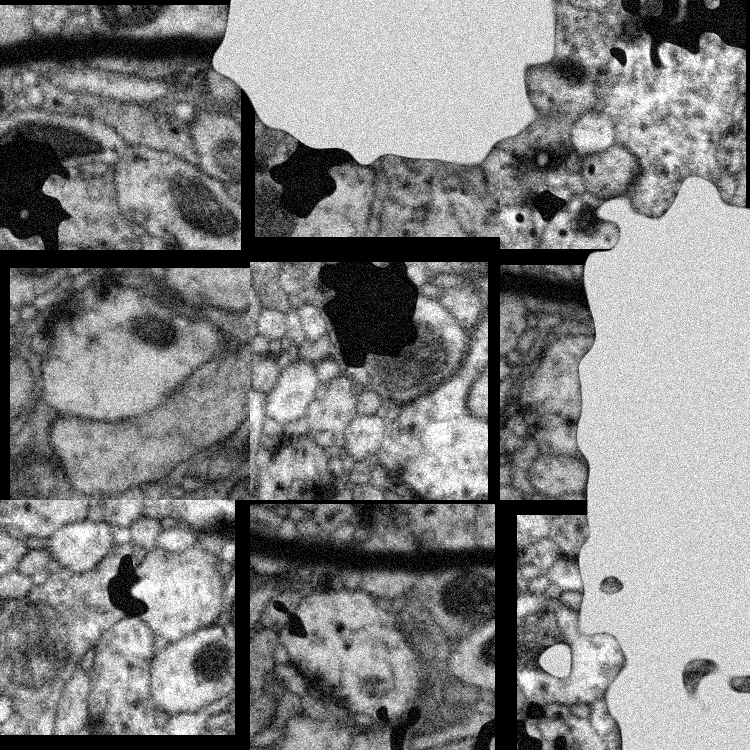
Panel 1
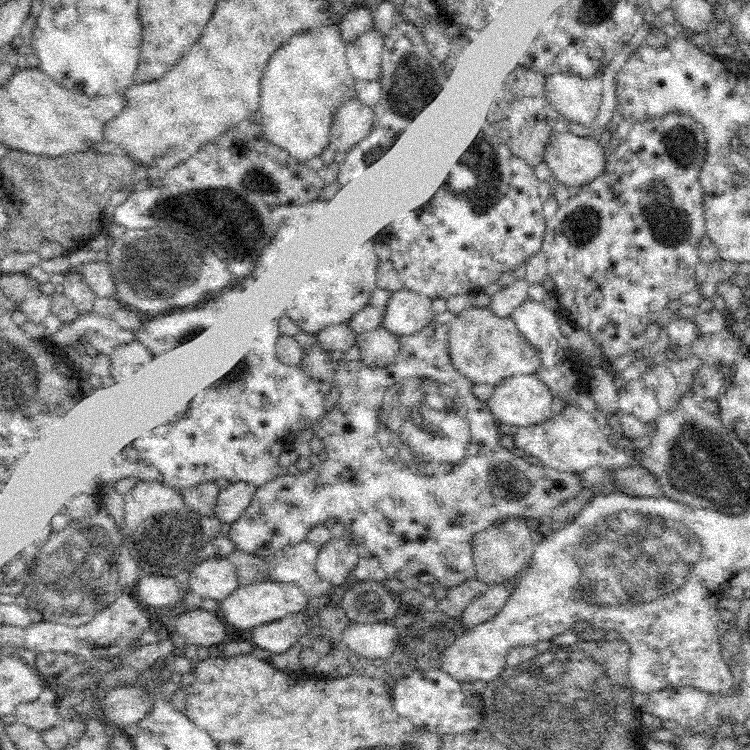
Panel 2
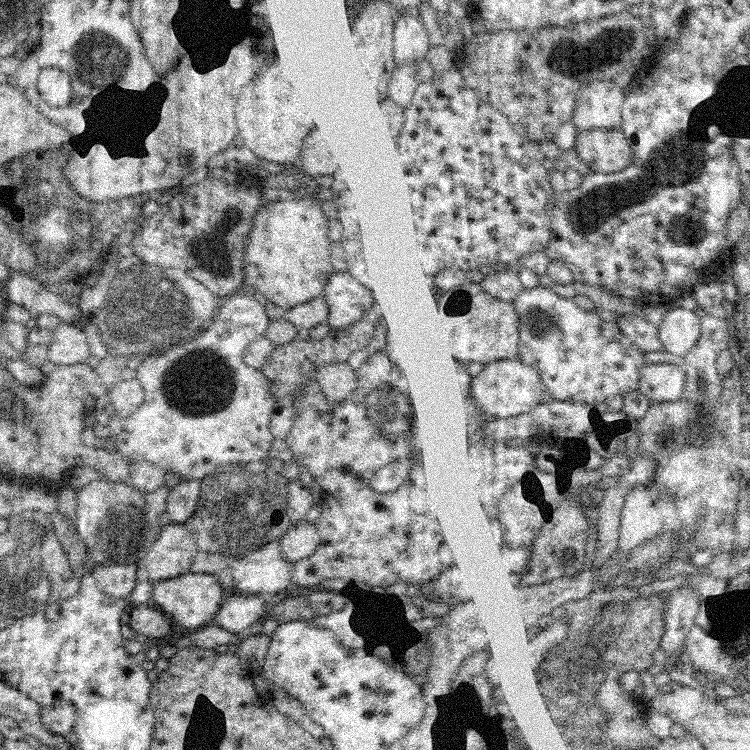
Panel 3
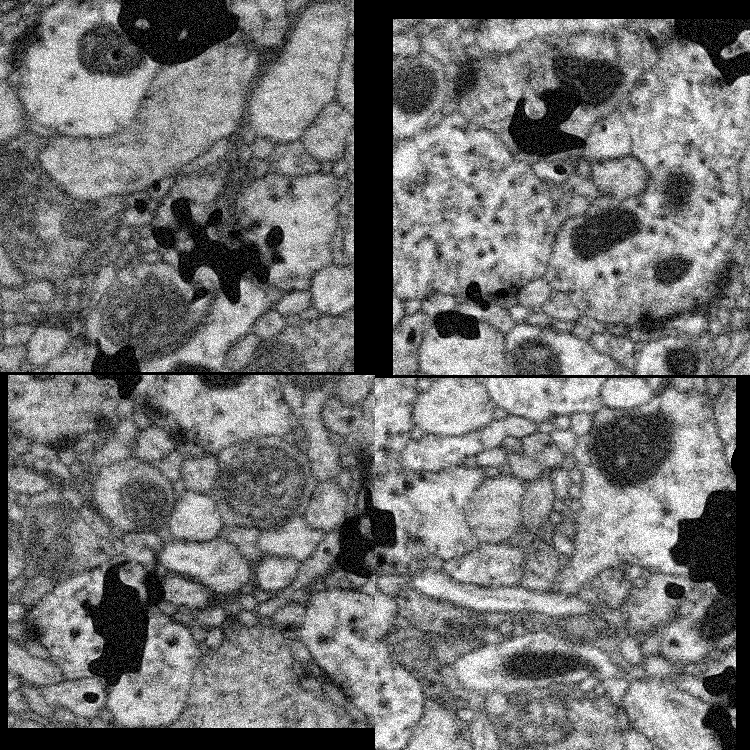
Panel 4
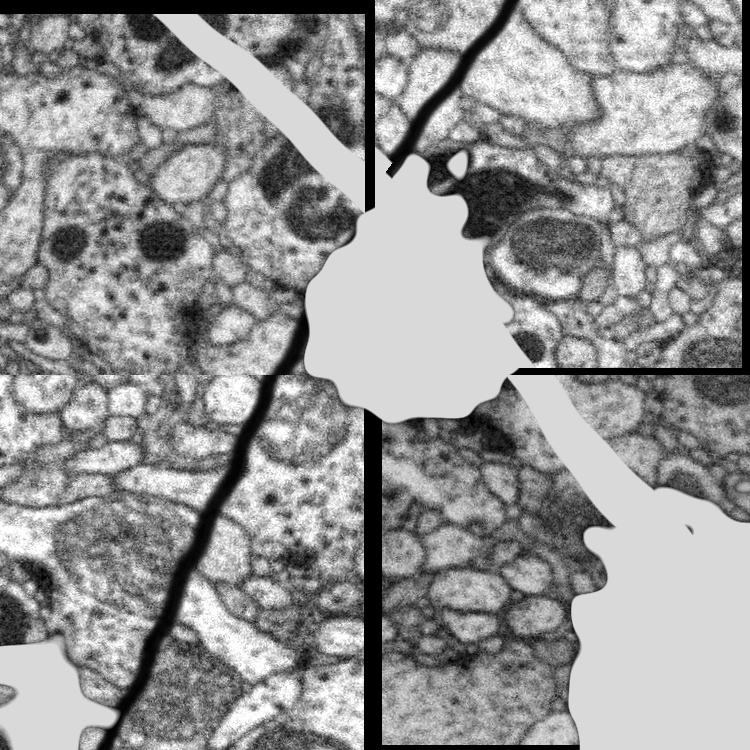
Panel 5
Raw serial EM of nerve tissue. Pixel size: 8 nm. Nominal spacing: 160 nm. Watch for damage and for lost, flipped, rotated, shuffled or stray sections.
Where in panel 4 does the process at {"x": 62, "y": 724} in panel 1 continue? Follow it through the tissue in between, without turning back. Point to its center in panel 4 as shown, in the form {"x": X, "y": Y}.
{"x": 359, "y": 379}

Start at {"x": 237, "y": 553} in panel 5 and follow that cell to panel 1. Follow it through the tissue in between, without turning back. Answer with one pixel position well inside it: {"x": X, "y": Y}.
{"x": 2, "y": 31}

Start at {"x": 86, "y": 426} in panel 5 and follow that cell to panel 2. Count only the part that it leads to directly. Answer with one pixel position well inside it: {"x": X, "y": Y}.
{"x": 660, "y": 379}

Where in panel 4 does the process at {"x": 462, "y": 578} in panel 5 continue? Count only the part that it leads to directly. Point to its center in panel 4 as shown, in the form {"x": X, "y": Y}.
{"x": 218, "y": 564}

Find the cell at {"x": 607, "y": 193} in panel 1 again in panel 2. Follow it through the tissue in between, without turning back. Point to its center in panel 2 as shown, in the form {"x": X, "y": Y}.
{"x": 574, "y": 161}

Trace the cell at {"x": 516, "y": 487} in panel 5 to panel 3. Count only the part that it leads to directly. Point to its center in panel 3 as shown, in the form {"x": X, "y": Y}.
{"x": 184, "y": 498}

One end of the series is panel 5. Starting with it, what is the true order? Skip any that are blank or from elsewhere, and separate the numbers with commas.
5, 2, 3, 4, 1

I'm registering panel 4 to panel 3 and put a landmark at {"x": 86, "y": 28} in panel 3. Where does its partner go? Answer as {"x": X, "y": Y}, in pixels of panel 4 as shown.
{"x": 84, "y": 19}

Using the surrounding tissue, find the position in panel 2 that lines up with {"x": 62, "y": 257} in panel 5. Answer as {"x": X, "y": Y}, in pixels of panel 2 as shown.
{"x": 673, "y": 230}

